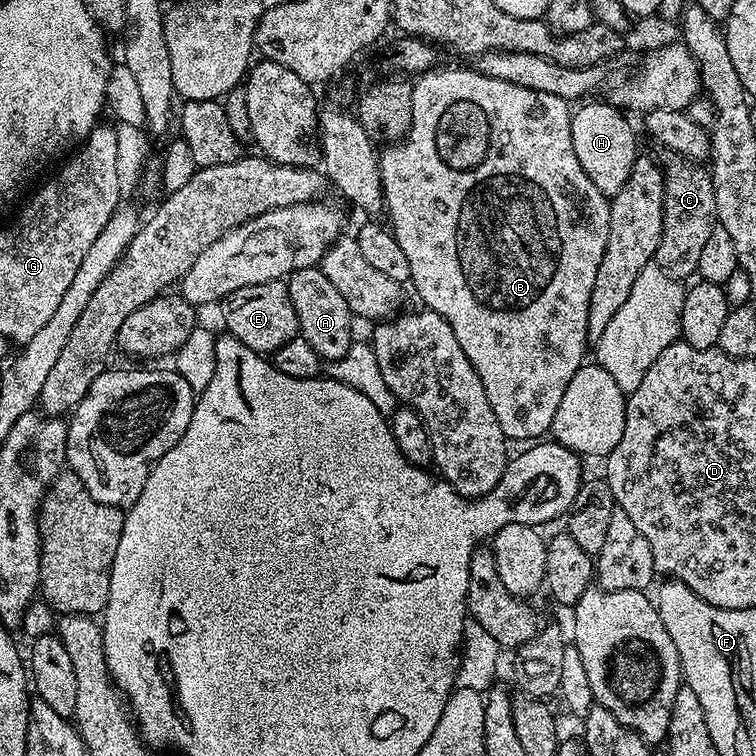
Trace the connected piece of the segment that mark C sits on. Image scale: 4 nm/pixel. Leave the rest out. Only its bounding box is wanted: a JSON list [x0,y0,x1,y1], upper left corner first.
[655,151,716,278]

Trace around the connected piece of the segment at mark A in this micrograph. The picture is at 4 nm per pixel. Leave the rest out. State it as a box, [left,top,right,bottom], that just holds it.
[286,267,354,361]

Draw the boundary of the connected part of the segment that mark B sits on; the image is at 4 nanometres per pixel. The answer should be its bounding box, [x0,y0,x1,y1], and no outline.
[378,66,610,442]

